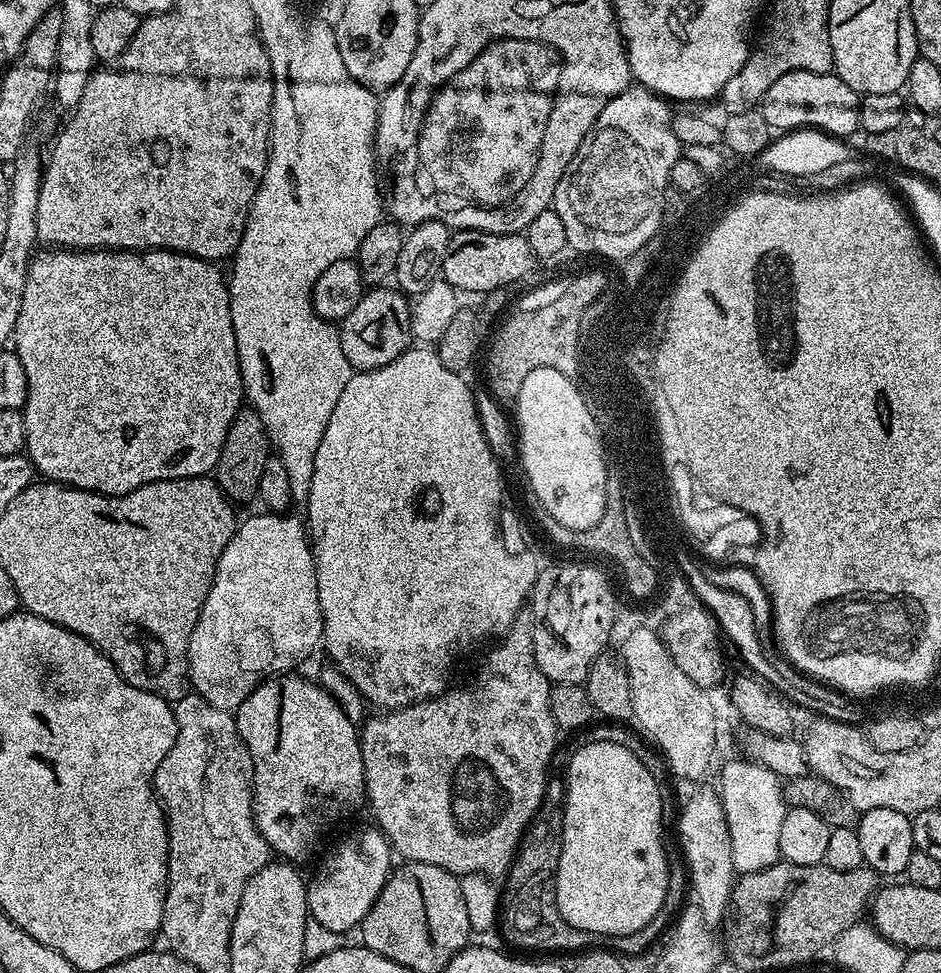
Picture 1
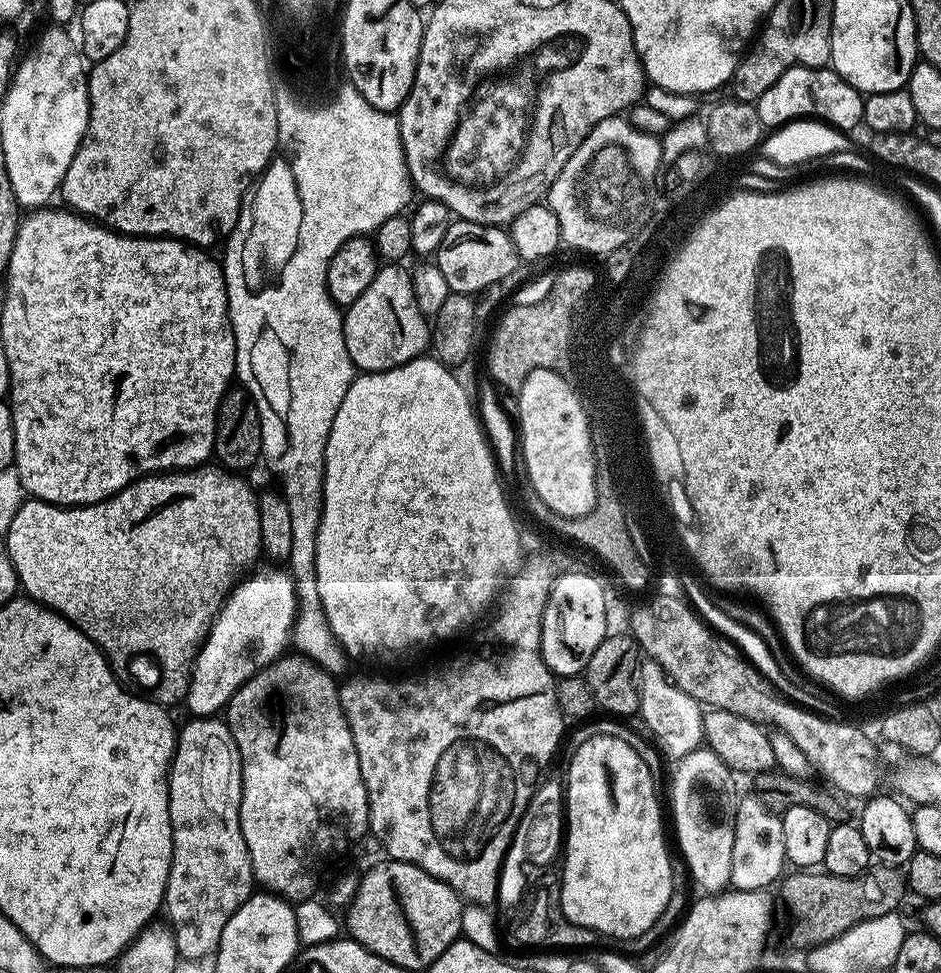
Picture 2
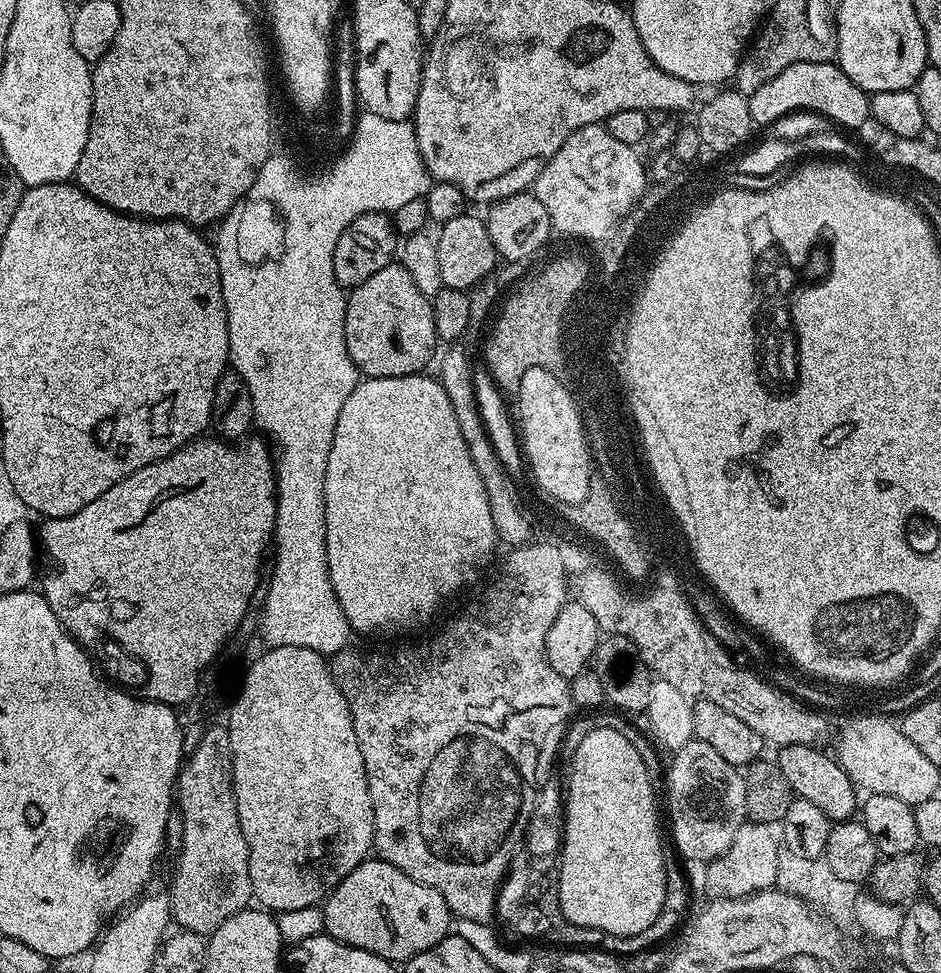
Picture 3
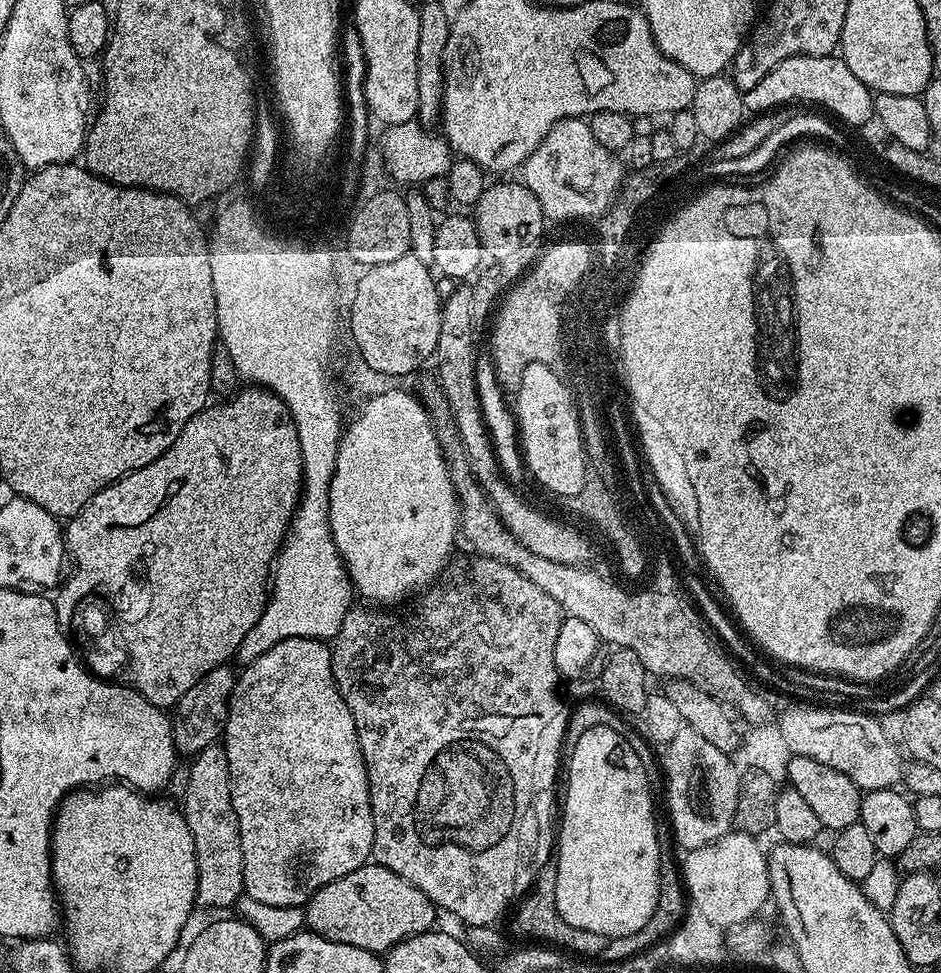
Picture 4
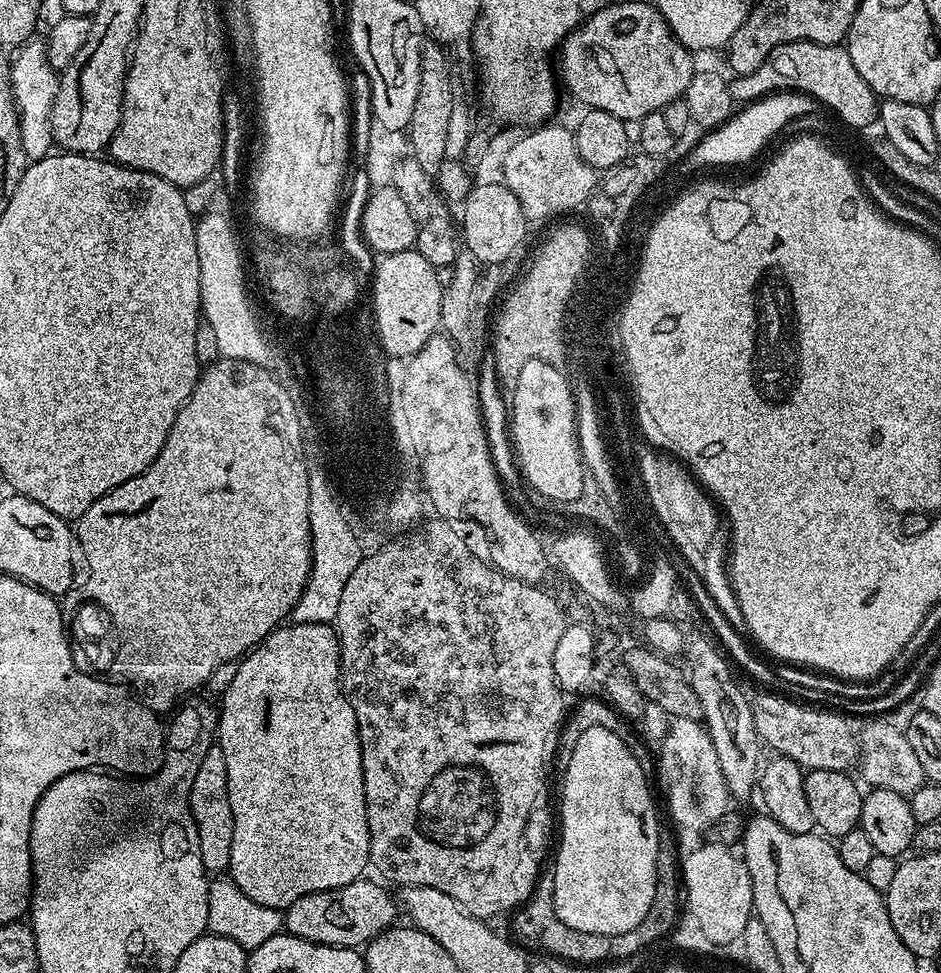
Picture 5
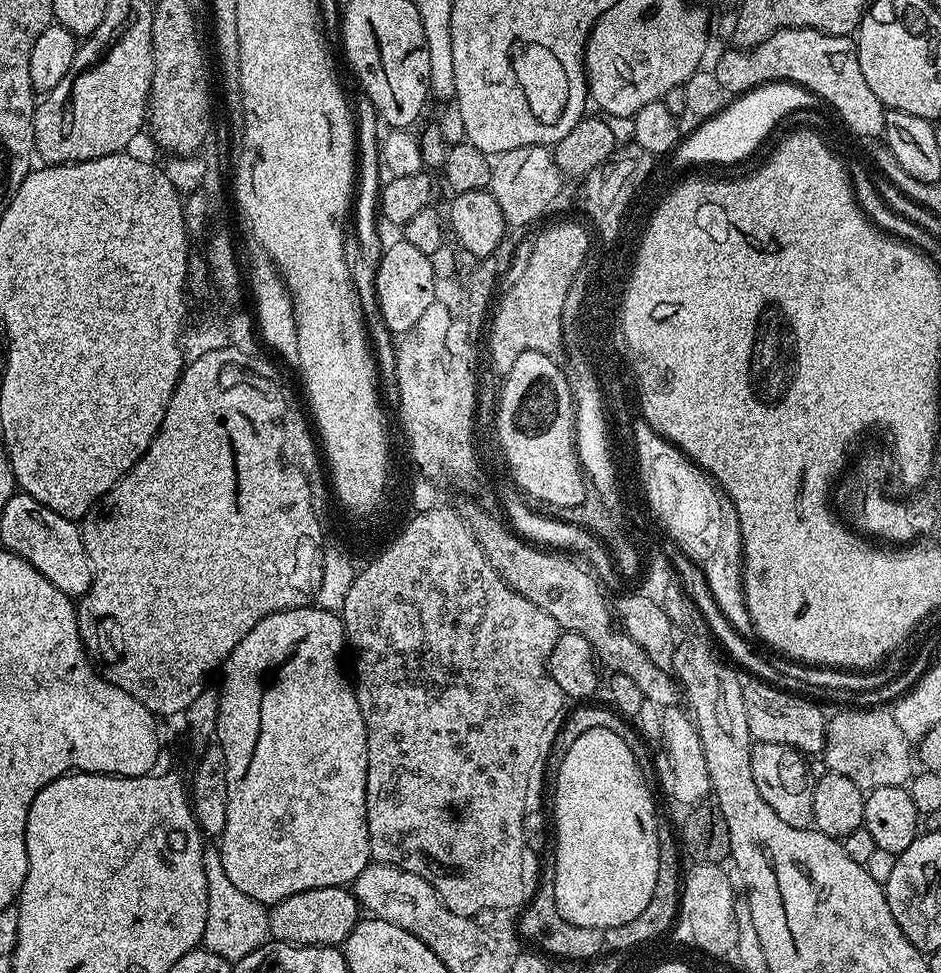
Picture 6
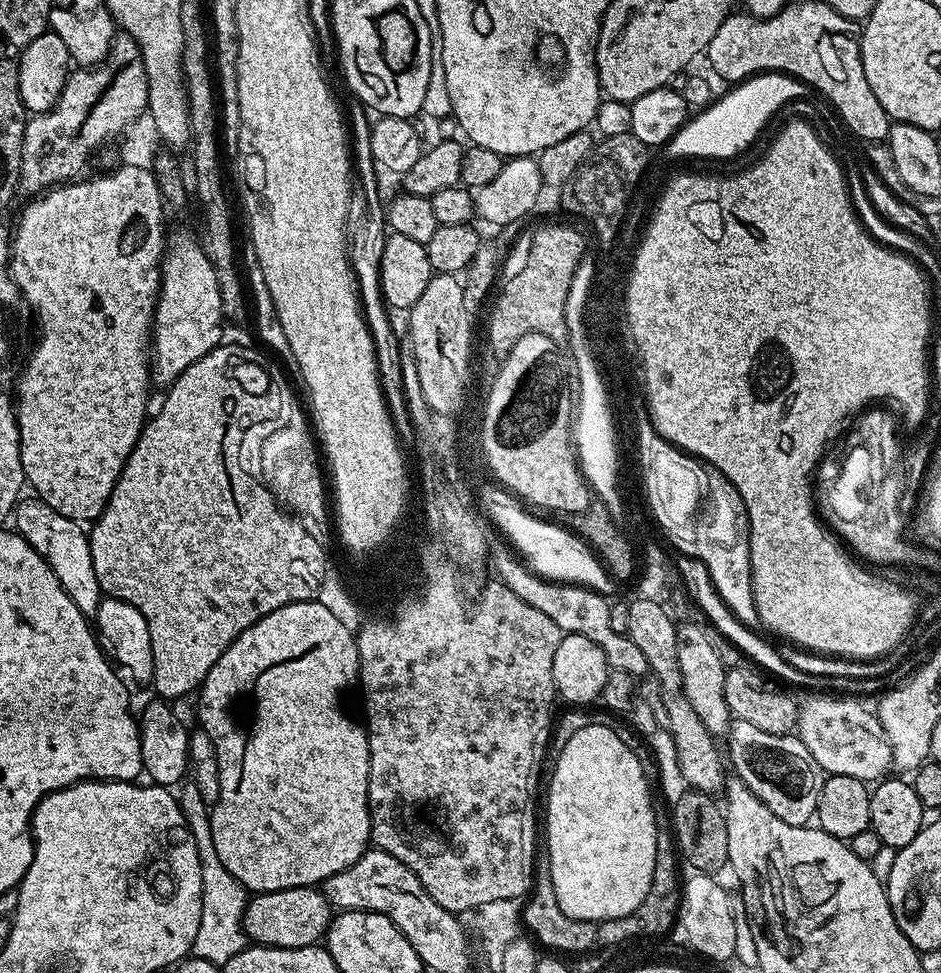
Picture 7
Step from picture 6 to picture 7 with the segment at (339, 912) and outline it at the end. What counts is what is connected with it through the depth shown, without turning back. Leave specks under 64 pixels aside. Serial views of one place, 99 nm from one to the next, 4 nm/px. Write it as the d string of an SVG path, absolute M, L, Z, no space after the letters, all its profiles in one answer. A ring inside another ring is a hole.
M319 887L291 888L257 892L251 897L242 917L245 937L253 945L266 948L307 950L325 939L334 909Z

